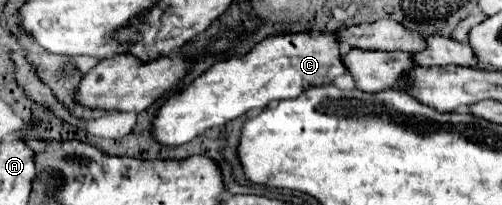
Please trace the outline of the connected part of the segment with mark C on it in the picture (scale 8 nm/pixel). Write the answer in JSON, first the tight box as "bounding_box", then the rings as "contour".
{"bounding_box":[155,32,347,146],"contour":[[[295,32],[275,34],[255,44],[247,54],[233,56],[217,62],[203,76],[195,78],[187,90],[171,96],[155,116],[155,136],[161,144],[179,146],[201,132],[223,126],[229,120],[247,114],[249,110],[263,110],[271,102],[285,98],[297,98],[309,86],[333,84],[337,76],[347,74],[341,62],[339,38],[323,32]]]}

